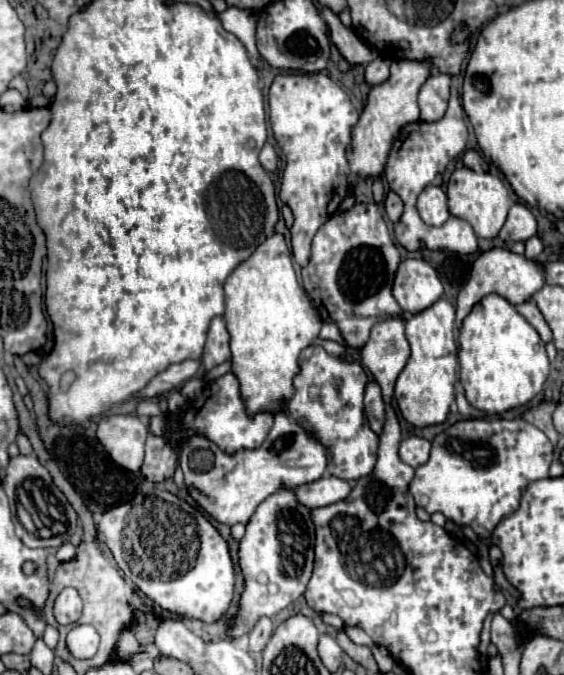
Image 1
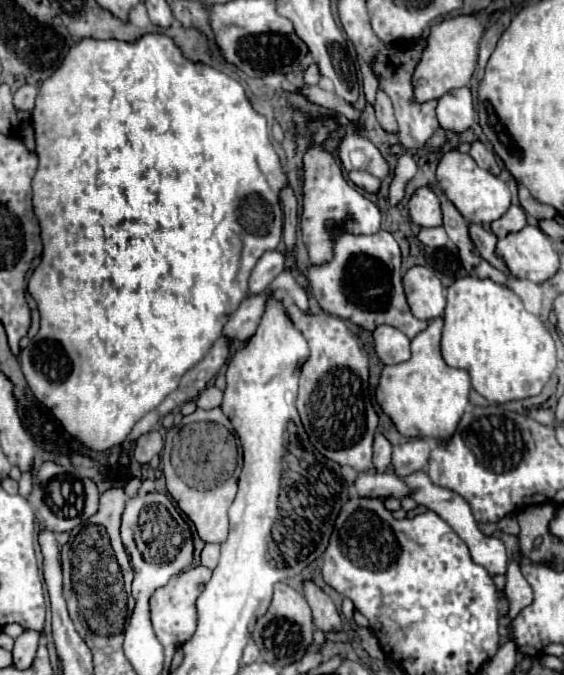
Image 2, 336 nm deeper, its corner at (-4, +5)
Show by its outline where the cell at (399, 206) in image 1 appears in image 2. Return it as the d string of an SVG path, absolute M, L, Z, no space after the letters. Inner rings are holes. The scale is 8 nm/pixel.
M422 228L418 234L418 240L424 246L432 246L432 248L442 248L448 244L448 236L442 228Z

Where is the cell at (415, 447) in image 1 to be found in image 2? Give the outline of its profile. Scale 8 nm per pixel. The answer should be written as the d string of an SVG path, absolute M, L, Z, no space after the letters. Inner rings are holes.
M424 438L408 440L400 446L394 446L392 452L392 470L398 476L408 476L412 472L424 470L428 466L430 444Z

